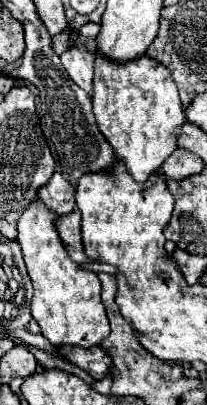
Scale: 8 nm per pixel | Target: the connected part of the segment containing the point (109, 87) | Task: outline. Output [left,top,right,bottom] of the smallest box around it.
[92,50,186,182]

